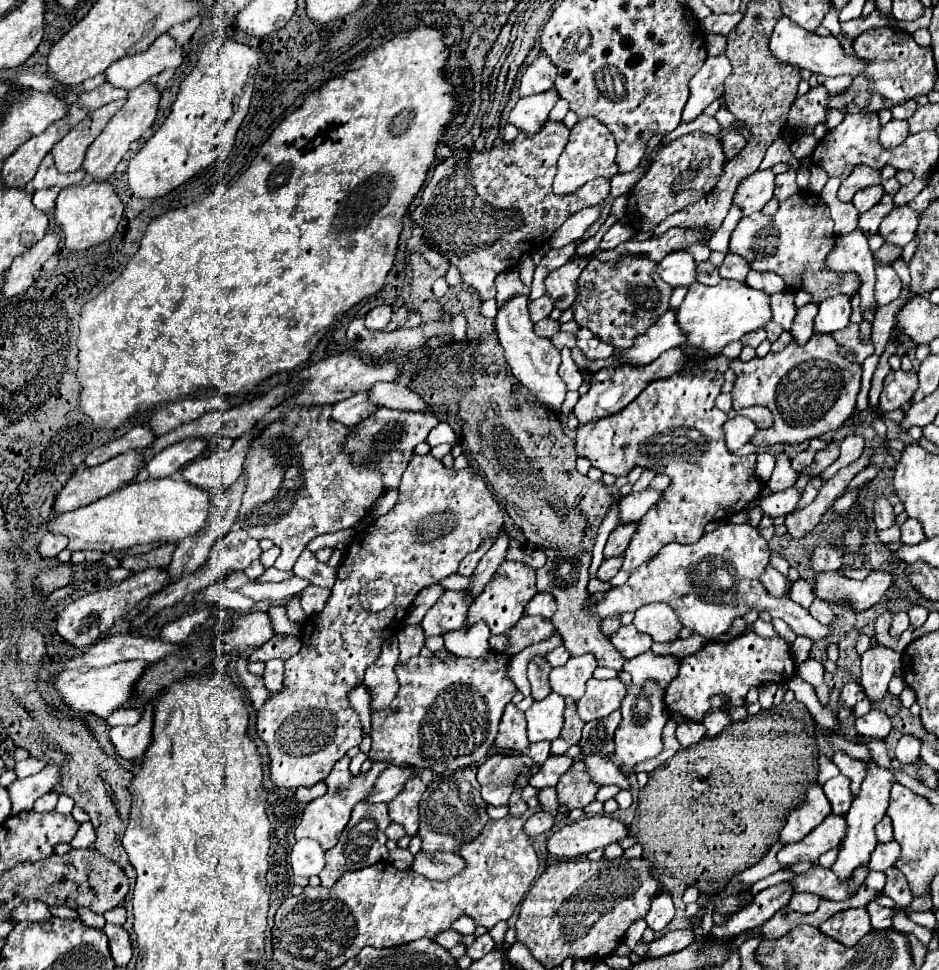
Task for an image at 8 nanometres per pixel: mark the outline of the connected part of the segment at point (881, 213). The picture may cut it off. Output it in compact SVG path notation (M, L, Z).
M884 193L884 197L880 199L880 203L878 203L874 209L870 209L870 211L866 211L866 213L860 215L858 227L860 227L866 235L874 235L874 233L878 231L882 219L884 219L892 209L894 209L894 199L892 199L892 195Z

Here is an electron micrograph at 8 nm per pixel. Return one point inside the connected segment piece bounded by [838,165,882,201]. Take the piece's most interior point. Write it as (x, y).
(863, 176)

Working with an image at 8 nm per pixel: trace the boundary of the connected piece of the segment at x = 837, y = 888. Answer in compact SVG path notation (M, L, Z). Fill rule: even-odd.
M860 865L858 869L854 869L850 879L846 879L846 881L840 881L832 873L832 869L810 867L806 873L800 873L800 875L792 877L790 881L796 891L816 893L822 899L830 899L830 901L846 901L848 897L852 897L860 889L866 875L868 875L866 865Z

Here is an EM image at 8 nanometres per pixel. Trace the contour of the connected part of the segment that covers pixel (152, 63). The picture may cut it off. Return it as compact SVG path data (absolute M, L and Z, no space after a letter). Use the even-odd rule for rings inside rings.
M170 35L158 37L148 51L112 63L104 71L106 81L114 87L130 91L166 69L178 69L182 65L182 49L174 45L176 43Z

